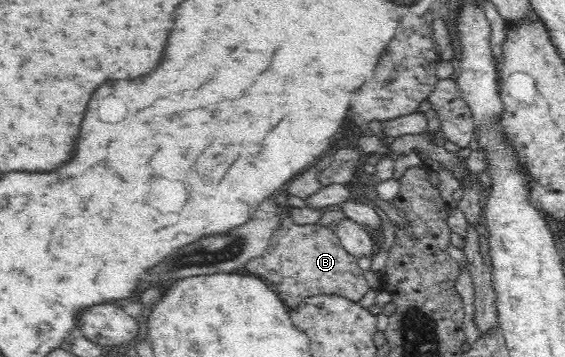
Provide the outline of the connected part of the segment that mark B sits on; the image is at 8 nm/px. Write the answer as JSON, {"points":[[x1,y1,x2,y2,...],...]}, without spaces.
{"points":[[284,214,282,226,274,232,274,238,270,240,266,251,264,257,250,260,246,268,250,274,266,280,289,309,296,308,306,298,320,296,321,293,347,297,358,304,370,290,364,275,366,271,358,263,359,258,350,255,342,247,340,237,334,231,318,223,298,226]]}

